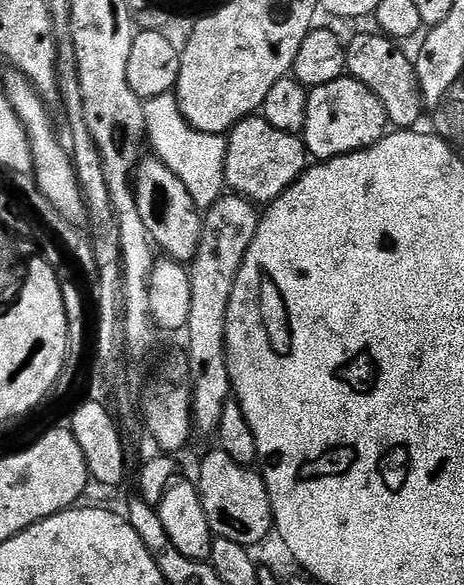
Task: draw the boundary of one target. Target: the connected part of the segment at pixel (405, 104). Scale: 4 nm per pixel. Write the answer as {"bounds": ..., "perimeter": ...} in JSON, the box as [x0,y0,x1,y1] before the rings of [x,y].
{"bounds":[346,34,422,129],"perimeter":[[[381,34],[358,35],[346,43],[346,69],[349,78],[360,81],[384,105],[386,122],[394,129],[414,129],[422,119],[422,90],[416,77],[413,58],[401,51],[395,40]]]}

